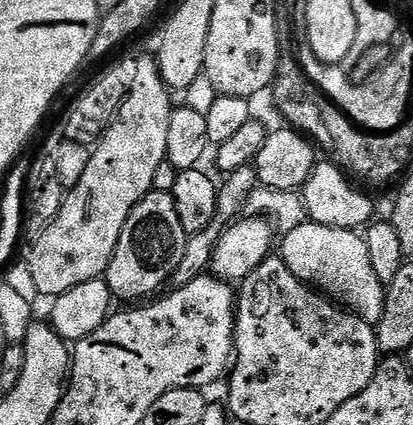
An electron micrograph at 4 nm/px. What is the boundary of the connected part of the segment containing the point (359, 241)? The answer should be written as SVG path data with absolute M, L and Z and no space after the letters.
M302 222L298 228L285 232L286 241L280 245L281 262L290 265L294 259L293 266L297 274L307 280L315 279L318 283L374 283L376 278L372 261L369 259L368 245L365 238L361 234L358 236L358 233L357 230L348 227Z

